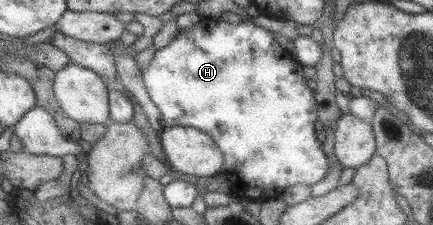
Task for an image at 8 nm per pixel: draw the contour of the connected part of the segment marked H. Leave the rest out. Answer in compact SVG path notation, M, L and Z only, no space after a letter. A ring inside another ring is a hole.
M201 17L190 28L178 30L177 34L173 36L173 40L167 46L163 46L162 49L156 50L147 66L140 71L149 98L153 101L155 107L160 110L163 125L165 127L183 126L196 128L196 130L208 135L221 152L222 172L226 180L232 185L233 193L239 194L244 200L262 202L267 199L278 200L285 188L296 184L304 184L311 187L330 172L329 159L327 159L315 134L314 124L318 120L315 98L313 92L305 83L307 78L304 76L302 69L303 67L296 59L290 56L287 50L273 39L271 31L265 30L265 28L261 28L261 26L257 26L247 20L232 24L225 22L219 17Z

